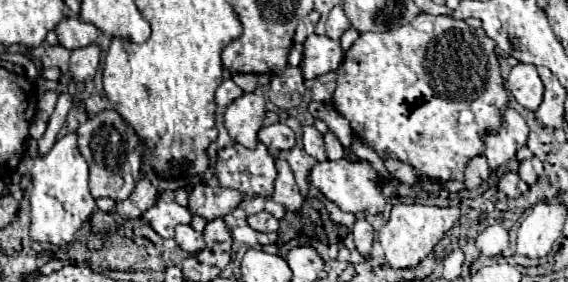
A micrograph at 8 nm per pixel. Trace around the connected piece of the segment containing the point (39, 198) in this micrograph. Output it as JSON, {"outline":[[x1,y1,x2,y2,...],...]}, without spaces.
{"outline":[[70,133,56,141,56,145,42,157,26,155,18,165,22,175,32,177,32,225,30,237,38,243,52,243,56,247,64,247,74,241,76,231,92,217,98,209,94,197,88,191,88,163,82,159,76,147,76,133]]}

